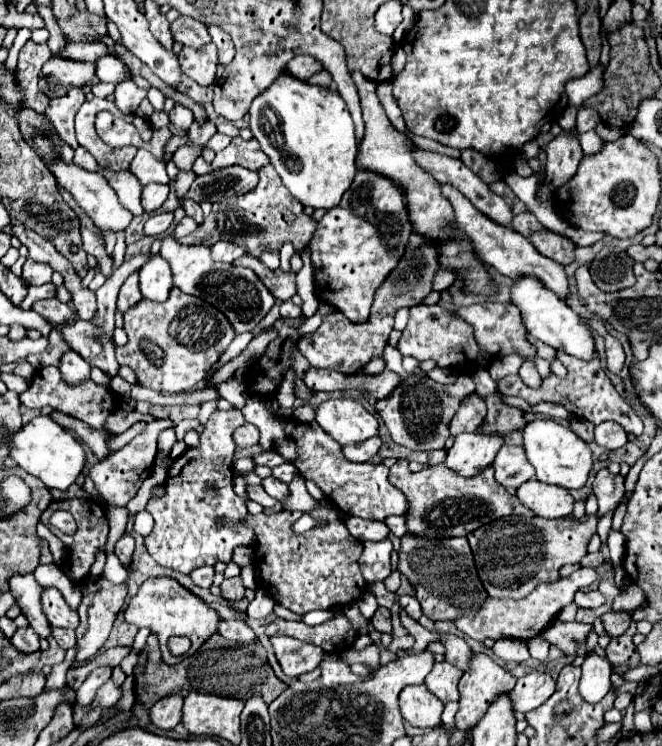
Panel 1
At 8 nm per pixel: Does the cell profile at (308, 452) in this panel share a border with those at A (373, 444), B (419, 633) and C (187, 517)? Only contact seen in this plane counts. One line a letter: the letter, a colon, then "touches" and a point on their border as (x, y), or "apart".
A: touches (351, 460)
B: apart
C: touches (243, 415)

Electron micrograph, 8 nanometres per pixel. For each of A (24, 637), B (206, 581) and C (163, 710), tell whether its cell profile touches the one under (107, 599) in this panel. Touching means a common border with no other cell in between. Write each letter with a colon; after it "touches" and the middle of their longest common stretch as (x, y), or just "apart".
A: apart
B: apart
C: apart

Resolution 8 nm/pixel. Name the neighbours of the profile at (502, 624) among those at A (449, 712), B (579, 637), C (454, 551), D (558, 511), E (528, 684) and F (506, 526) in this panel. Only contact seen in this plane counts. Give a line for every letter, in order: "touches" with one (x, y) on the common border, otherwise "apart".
A: apart
B: touches (548, 625)
C: touches (475, 612)
D: apart
E: apart
F: touches (523, 596)

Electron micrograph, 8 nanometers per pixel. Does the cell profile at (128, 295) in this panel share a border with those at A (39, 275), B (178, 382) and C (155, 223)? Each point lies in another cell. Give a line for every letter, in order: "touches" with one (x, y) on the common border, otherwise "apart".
A: apart
B: touches (132, 305)
C: apart

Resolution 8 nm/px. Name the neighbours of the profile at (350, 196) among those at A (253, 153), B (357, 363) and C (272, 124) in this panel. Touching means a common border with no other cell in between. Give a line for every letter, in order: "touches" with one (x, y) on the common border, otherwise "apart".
A: apart
B: touches (382, 283)
C: touches (345, 190)

